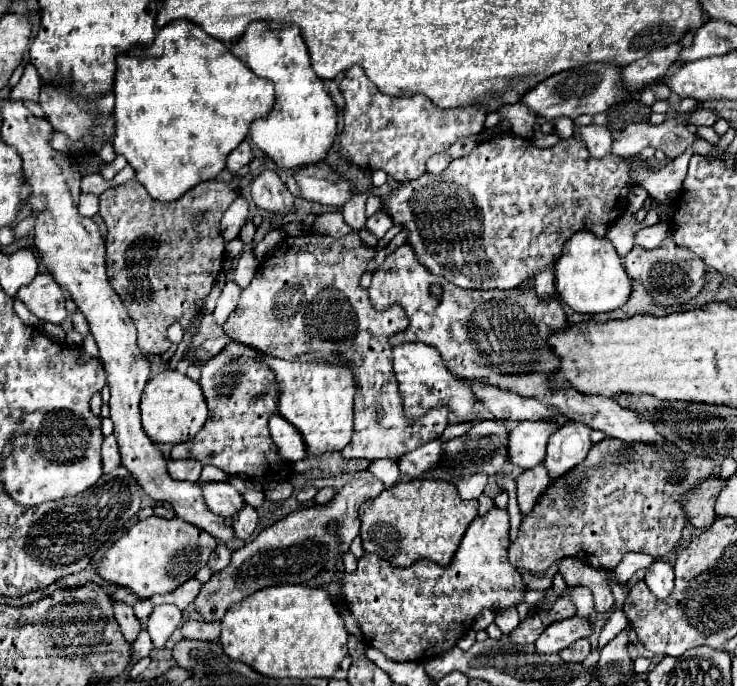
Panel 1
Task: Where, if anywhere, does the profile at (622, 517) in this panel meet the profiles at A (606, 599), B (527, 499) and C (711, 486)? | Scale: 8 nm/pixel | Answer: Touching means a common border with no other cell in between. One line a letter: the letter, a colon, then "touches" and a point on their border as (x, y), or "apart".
A: touches (584, 563)
B: touches (537, 501)
C: touches (684, 494)

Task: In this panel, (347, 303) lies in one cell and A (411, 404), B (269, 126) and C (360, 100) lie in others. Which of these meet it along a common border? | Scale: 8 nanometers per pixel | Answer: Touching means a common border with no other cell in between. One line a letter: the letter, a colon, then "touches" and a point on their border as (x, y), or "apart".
A: touches (401, 395)
B: apart
C: apart

